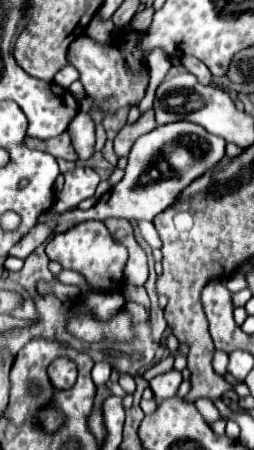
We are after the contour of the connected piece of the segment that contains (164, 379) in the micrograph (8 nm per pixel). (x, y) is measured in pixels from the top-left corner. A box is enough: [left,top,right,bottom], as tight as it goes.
[149,370,181,402]

